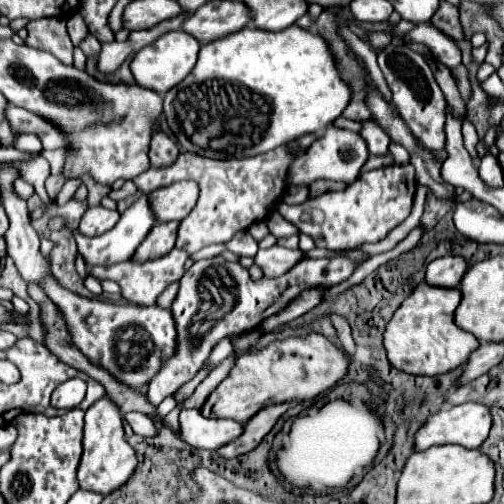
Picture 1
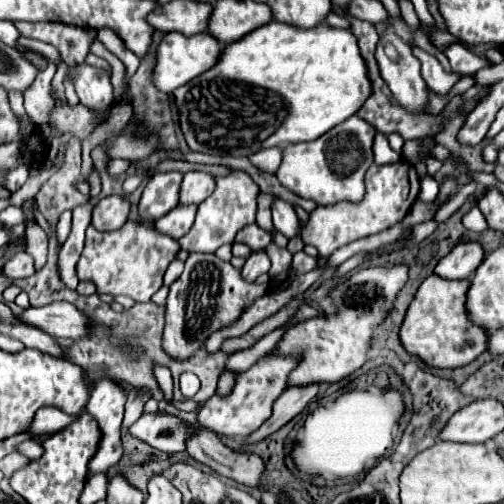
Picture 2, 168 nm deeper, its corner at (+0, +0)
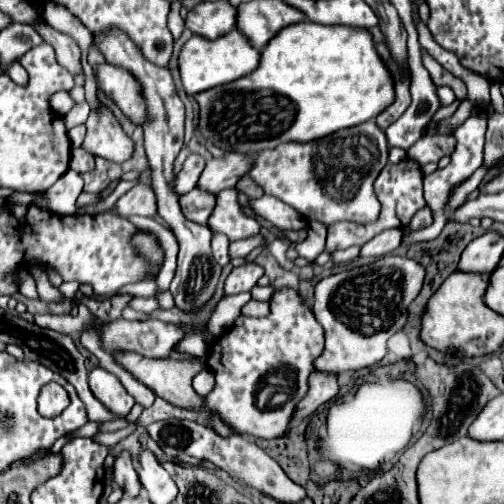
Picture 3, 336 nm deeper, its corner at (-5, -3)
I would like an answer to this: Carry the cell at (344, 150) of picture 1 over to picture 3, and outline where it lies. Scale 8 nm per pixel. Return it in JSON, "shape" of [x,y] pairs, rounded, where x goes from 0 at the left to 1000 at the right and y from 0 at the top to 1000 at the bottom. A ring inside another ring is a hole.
{"shape":[[[730,238],[722,246],[663,262],[655,270],[643,270],[623,282],[591,286],[591,282],[567,282],[548,290],[548,298],[524,298],[512,306],[508,325],[492,341],[528,385],[556,393],[560,401],[587,413],[607,437],[635,437],[647,448],[671,437],[694,437],[694,440],[742,440],[754,425],[754,401],[742,385],[742,357],[754,345],[754,337],[770,321],[770,286],[766,266],[746,250],[742,238]]]}

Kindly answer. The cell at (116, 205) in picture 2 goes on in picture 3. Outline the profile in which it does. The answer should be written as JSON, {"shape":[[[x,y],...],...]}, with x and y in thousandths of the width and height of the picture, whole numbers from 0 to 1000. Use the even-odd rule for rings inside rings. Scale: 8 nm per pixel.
{"shape":[[[270,365],[242,393],[234,393],[234,401],[226,405],[226,421],[238,433],[306,429],[310,425],[310,389],[306,389],[306,377],[298,369],[290,369],[290,365]]]}

